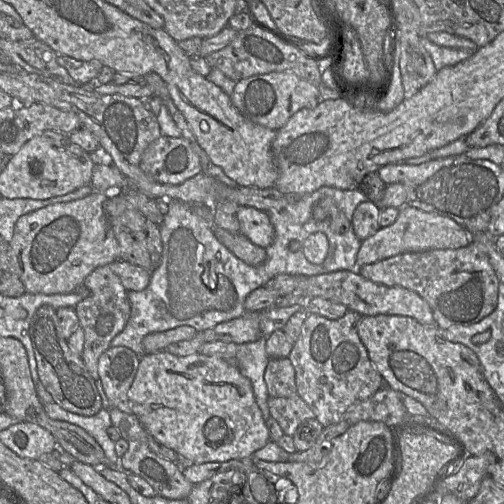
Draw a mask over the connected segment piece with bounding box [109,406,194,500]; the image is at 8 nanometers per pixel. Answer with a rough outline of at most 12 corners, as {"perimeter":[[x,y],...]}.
{"perimeter":[[113,406],[112,426],[129,444],[121,468],[160,496],[187,499],[194,484],[182,466],[150,449],[134,414]]}

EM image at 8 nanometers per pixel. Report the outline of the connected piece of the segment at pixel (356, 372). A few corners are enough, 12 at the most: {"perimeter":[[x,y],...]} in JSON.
{"perimeter":[[358,312],[309,313],[288,356],[297,393],[323,427],[382,376]]}

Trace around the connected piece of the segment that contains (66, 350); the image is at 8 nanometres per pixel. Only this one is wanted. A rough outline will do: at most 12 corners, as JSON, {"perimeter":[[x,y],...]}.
{"perimeter":[[43,305],[29,336],[39,379],[61,408],[93,416],[102,398]]}

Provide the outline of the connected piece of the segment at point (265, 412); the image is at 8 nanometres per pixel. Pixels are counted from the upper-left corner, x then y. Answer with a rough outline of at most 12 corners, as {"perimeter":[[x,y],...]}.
{"perimeter":[[266,339],[237,344],[236,365],[251,381],[265,421],[271,416],[264,372]]}

